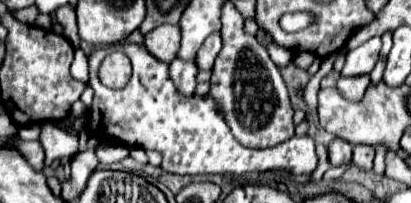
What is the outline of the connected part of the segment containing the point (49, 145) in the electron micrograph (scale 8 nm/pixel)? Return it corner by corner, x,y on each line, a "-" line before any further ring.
43,123
39,141
45,149
45,167
49,167
57,157
61,157
61,153
77,153
79,151
79,137
57,129
53,123

